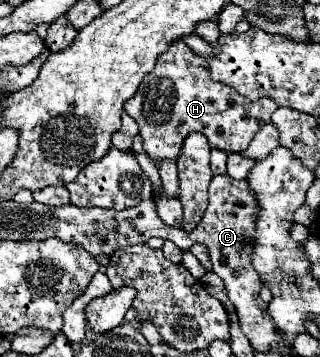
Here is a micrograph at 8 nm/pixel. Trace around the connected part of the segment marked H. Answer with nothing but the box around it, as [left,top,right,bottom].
[124,40,278,164]

